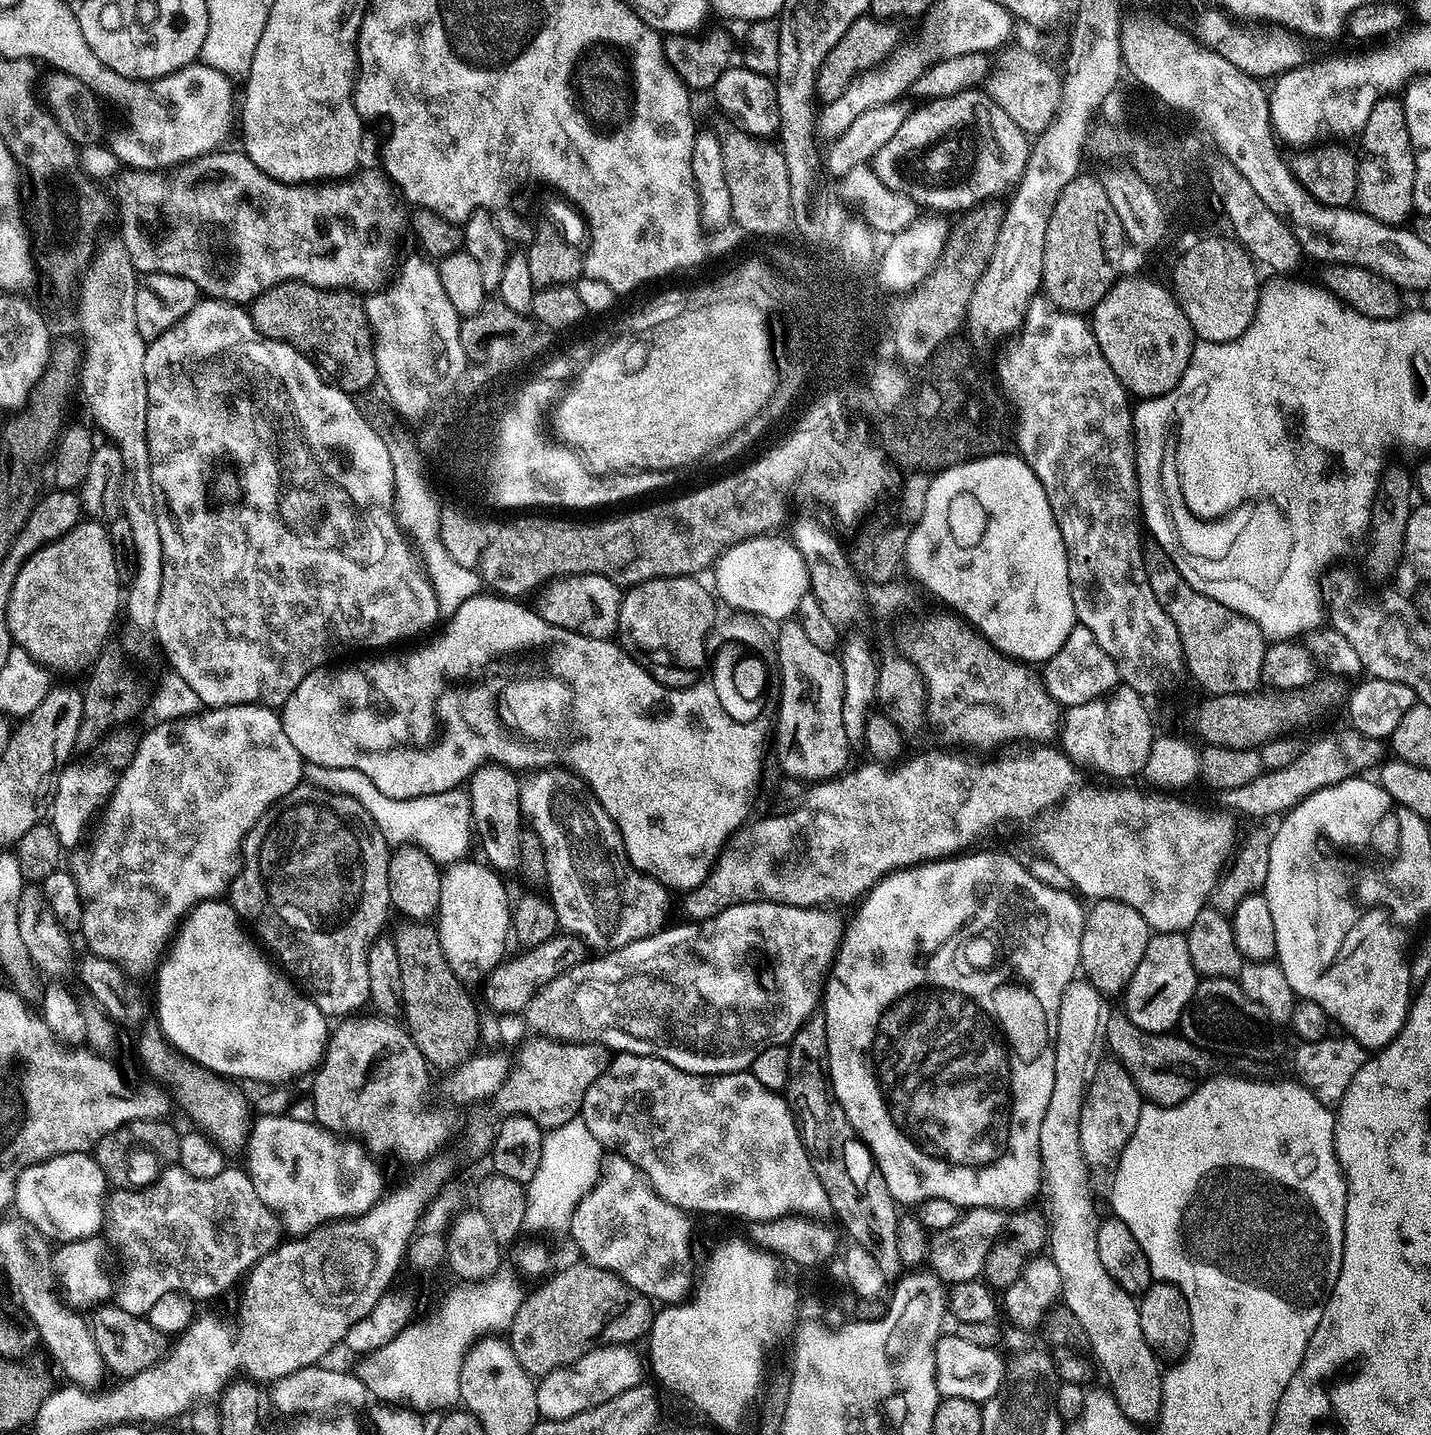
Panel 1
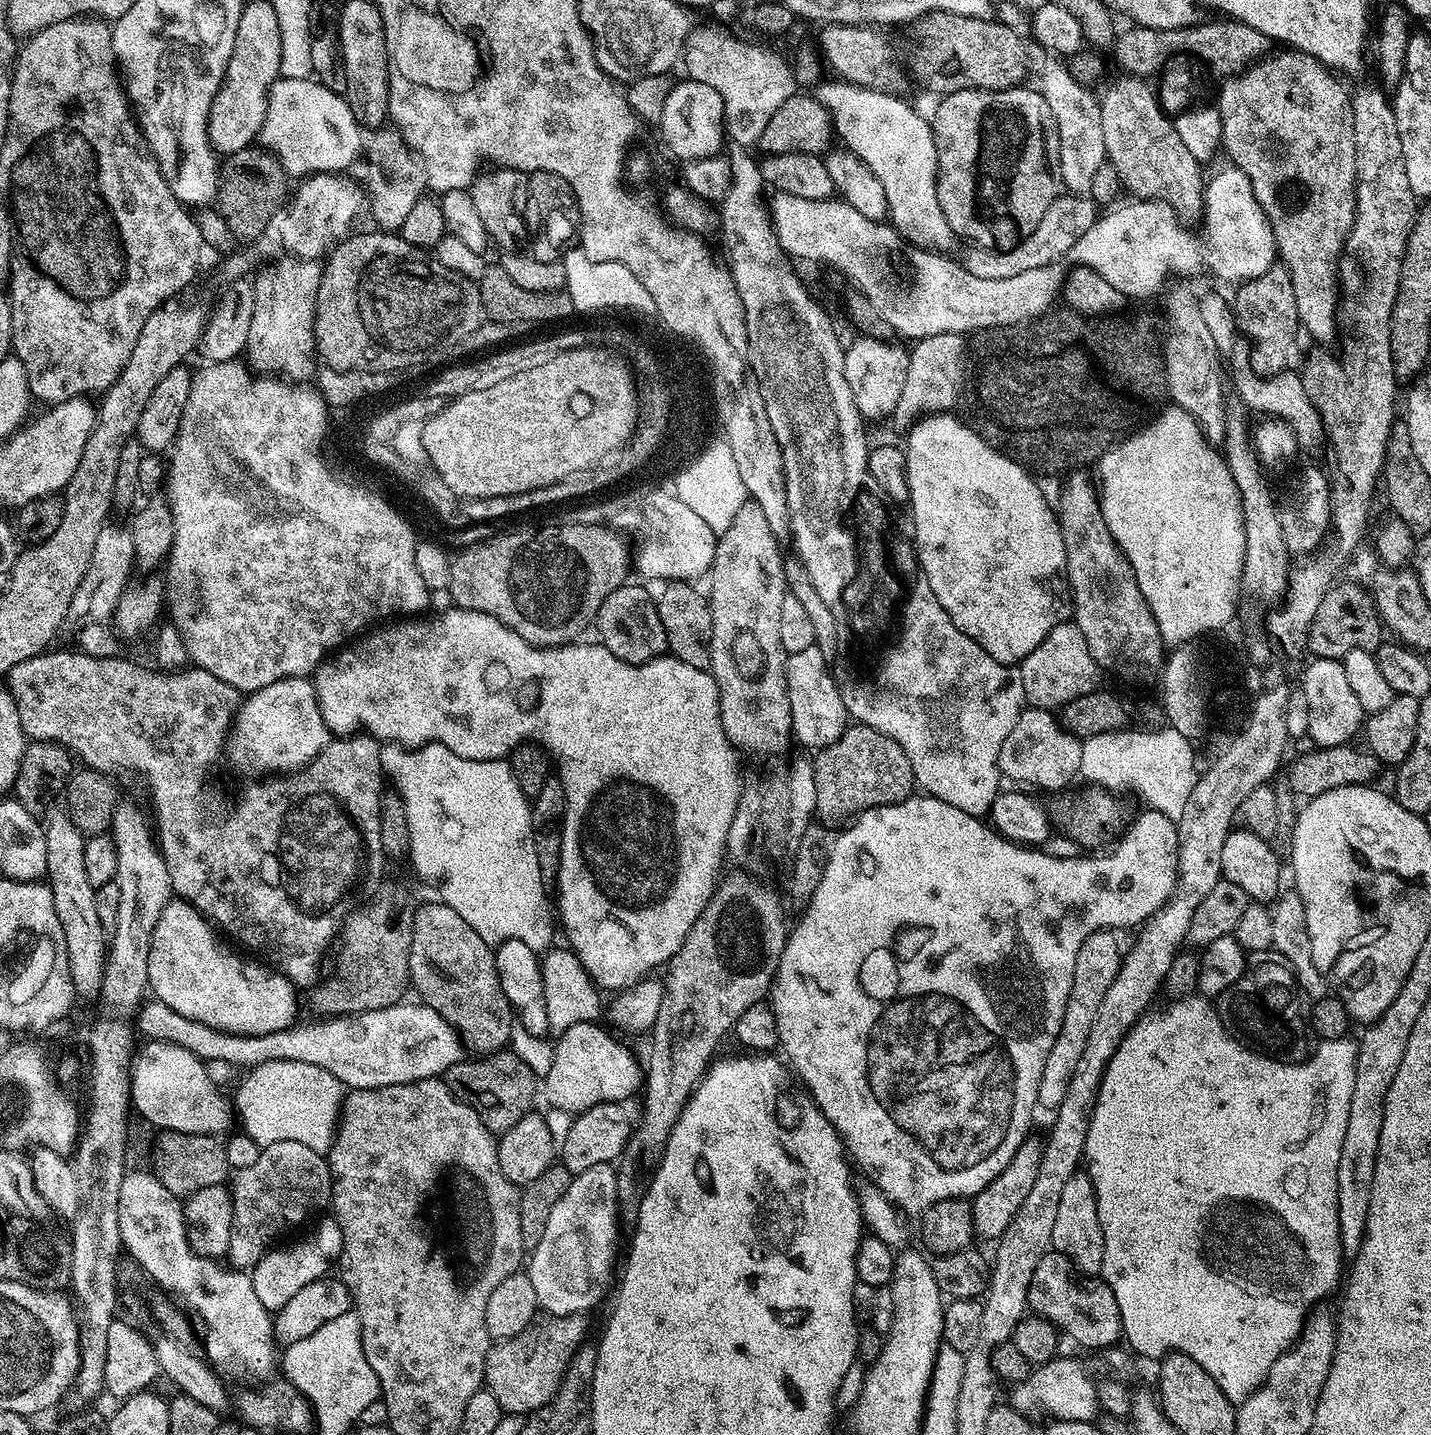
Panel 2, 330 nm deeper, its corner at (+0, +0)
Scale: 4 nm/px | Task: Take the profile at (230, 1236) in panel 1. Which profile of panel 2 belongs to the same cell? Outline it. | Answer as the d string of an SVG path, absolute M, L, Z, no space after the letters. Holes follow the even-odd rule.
M292 1141L274 1142L272 1145L261 1147L258 1162L254 1162L254 1166L241 1168L231 1177L230 1197L232 1228L226 1260L233 1269L248 1270L281 1239L279 1236L287 1228L296 1228L299 1224L306 1223L315 1212L320 1212L323 1208L325 1211L329 1207L332 1198L332 1171L328 1168L327 1159L310 1147Z

